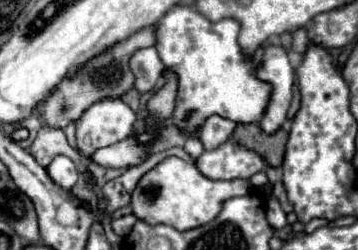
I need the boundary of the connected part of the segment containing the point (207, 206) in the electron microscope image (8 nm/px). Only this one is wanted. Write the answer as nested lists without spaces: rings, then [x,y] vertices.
[[[167,157],[139,179],[133,191],[131,207],[133,207],[133,215],[149,225],[165,223],[179,231],[187,231],[201,227],[203,223],[209,223],[211,219],[215,219],[215,215],[219,215],[227,199],[247,195],[249,191],[251,191],[251,183],[245,179],[213,181],[207,179],[195,167],[195,163],[187,163],[179,157]]]

